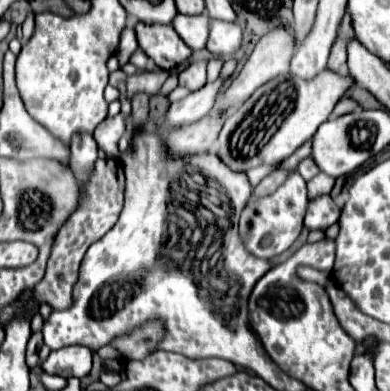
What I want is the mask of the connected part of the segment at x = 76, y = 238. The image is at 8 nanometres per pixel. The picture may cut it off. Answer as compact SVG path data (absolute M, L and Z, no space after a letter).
M98 158L90 178L86 180L84 192L78 198L78 208L70 214L70 218L58 228L52 254L48 260L46 276L38 286L34 286L34 308L40 304L50 304L54 310L68 310L72 306L72 288L78 280L80 262L92 246L92 242L100 240L118 220L124 202L124 172L122 164L114 158Z

